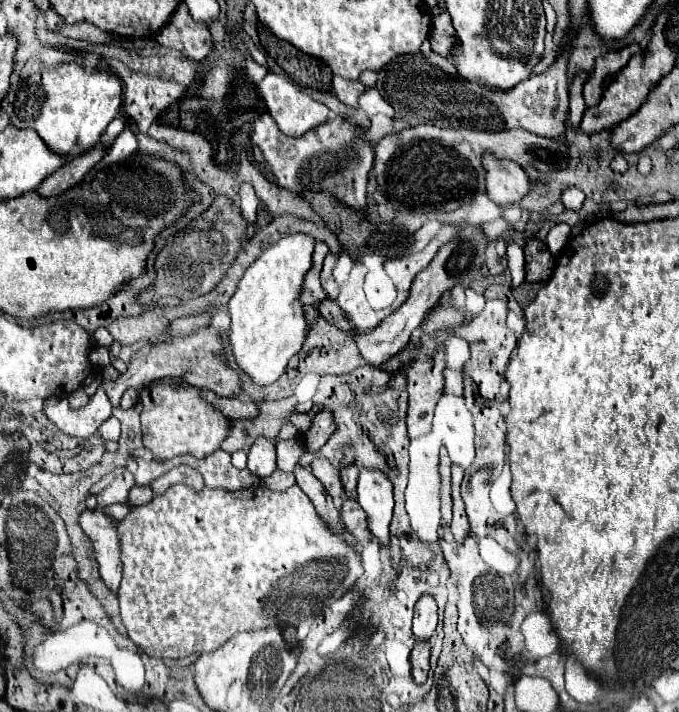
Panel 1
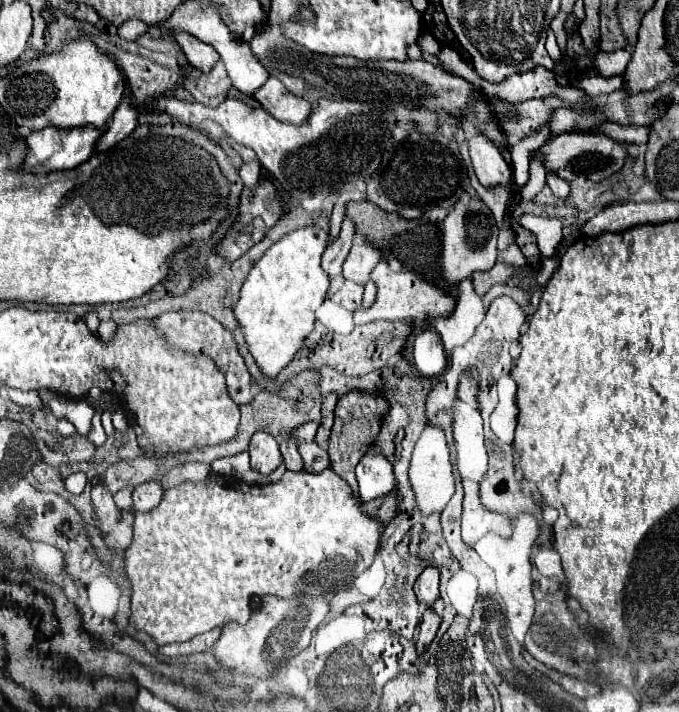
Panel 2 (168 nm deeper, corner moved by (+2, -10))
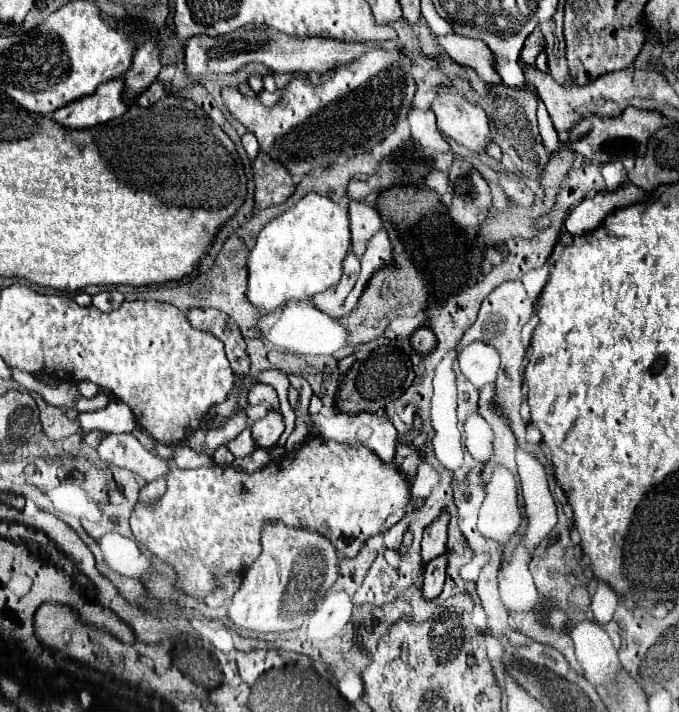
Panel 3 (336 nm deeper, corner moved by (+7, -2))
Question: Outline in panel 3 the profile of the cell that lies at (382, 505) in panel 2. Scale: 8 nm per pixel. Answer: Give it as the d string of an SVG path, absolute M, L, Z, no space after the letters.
M399 446L395 452L395 468L405 476L411 478L411 474L415 474L417 466L421 464L421 456L417 448L411 446Z

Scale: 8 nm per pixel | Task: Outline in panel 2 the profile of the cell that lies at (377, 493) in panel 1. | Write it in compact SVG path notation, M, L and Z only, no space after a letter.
M372 446L360 458L356 466L356 480L358 480L358 490L364 502L390 494L396 484L392 464L376 446Z

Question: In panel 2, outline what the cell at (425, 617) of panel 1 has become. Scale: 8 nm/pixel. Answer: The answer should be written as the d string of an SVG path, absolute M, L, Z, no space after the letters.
M426 566L414 584L416 598L422 608L432 608L440 598L440 570L436 566Z

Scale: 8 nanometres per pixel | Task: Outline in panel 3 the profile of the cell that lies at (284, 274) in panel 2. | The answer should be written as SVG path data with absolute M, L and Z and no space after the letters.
M307 194L291 210L271 220L247 258L247 298L263 314L271 314L291 300L309 300L333 286L341 276L341 262L351 244L349 212L327 196Z

